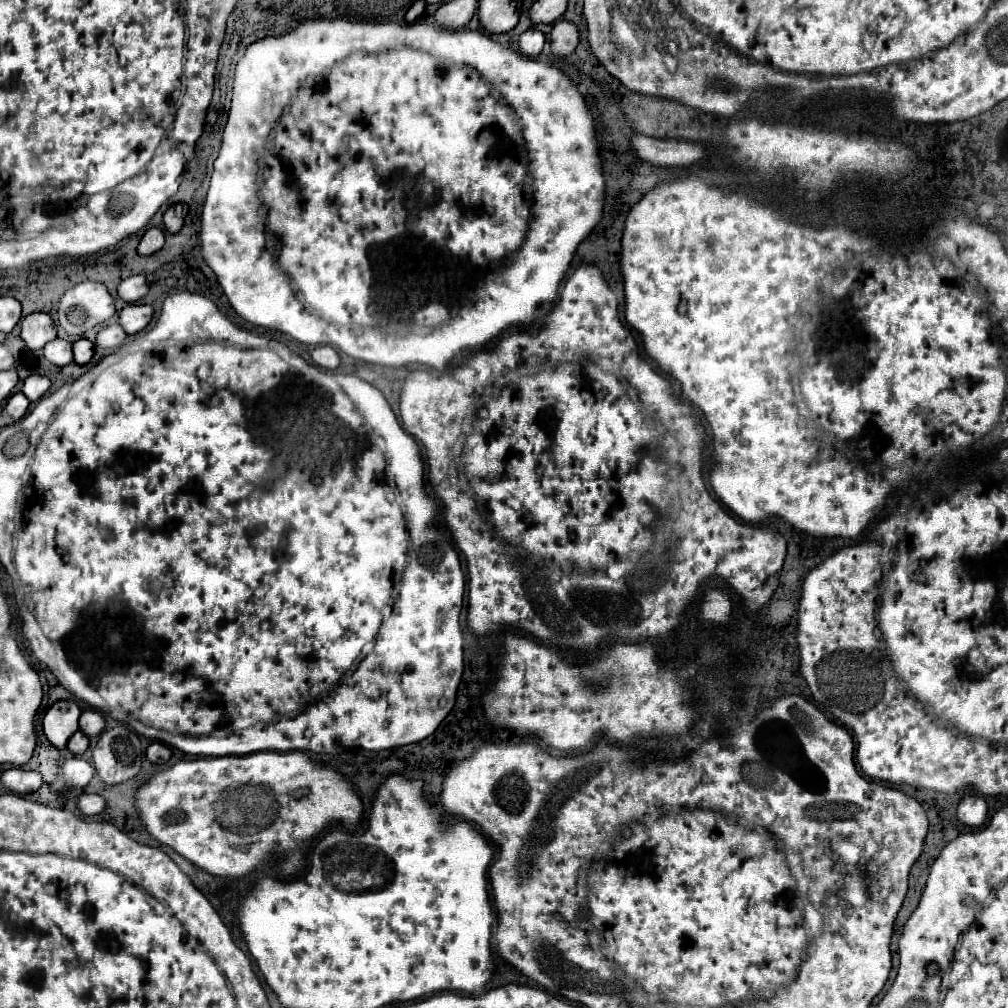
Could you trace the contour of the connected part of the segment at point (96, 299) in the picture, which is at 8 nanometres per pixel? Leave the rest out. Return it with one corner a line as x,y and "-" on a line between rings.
85,281
67,289
61,297
57,319
69,335
83,335
83,331
111,319
115,303
103,283

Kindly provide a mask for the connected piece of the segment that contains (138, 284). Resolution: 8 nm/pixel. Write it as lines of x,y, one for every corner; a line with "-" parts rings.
131,275
119,283
117,295
125,303
137,303
139,299
143,299
147,295
147,289
149,289
149,285
147,285
145,275

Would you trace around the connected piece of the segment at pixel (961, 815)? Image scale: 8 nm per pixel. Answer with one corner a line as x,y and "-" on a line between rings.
967,795
957,807
957,819
967,827
981,827
987,819
987,803
979,795

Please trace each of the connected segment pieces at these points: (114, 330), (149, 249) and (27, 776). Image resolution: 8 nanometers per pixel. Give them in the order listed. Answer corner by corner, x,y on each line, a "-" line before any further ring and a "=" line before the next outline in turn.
109,325
105,329
101,329
97,333
97,341
95,345
97,347
103,347
103,349
117,349
123,341
125,341
125,331
121,329
121,325
=
151,227
151,229
147,229
145,235
141,237
141,243
139,243
139,247
137,247
137,253
139,253
139,255
153,255
155,251
159,251
159,249
163,247
163,243
165,243
163,231
157,229
157,227
=
9,769
1,775
1,783
15,793
33,793
41,787
41,775
35,771

